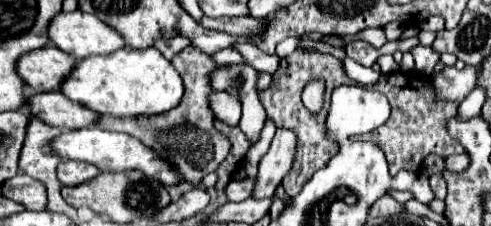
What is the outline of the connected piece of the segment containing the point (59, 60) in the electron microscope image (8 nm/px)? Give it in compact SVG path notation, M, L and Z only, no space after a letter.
M46 45L44 49L32 49L32 53L24 53L24 57L20 57L16 63L16 73L32 93L46 93L60 87L62 77L72 71L74 63L76 59L72 55L54 45Z

